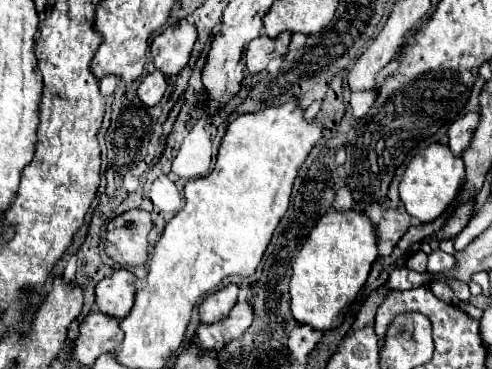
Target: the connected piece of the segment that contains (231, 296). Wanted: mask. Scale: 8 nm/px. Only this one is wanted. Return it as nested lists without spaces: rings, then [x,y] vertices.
[[[226,286],[226,288],[210,294],[208,298],[204,298],[204,302],[198,308],[200,322],[214,324],[214,322],[226,318],[228,312],[232,310],[232,306],[236,304],[236,298],[238,298],[238,286]]]

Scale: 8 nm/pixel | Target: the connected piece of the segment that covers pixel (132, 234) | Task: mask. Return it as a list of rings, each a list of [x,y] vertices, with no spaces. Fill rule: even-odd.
[[[128,210],[108,222],[106,254],[122,266],[138,266],[146,262],[148,232],[152,230],[150,214],[144,210]]]

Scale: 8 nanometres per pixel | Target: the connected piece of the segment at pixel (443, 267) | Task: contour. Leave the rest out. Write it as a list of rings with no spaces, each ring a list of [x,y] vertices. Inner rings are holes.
[[[436,250],[428,256],[428,270],[430,272],[450,272],[454,270],[456,266],[456,260],[452,254],[446,254],[442,250]]]

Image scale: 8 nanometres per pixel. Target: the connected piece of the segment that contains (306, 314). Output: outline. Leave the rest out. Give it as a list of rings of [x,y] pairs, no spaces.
[[[330,208],[318,220],[294,260],[294,274],[290,280],[292,316],[300,324],[310,324],[316,330],[340,326],[344,310],[356,300],[378,256],[378,234],[370,218],[362,210]]]

